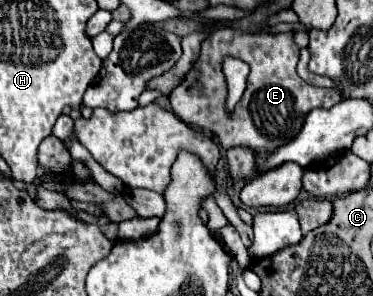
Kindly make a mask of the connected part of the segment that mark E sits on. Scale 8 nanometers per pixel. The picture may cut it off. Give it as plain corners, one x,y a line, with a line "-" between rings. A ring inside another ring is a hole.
230,27
216,29
212,37
202,43
202,51
196,61
198,75
188,81
186,73
186,79
176,89
172,89
172,111
188,125
198,125
212,131
226,149
236,145
248,145
252,151
256,151
256,147
278,147
280,143
288,143
288,139
292,139
292,135
300,131
304,115
308,115
308,111
316,107
332,107
342,99
336,89
312,87
304,79
300,79
296,75
298,57
300,49
292,41
292,33
268,35
242,33
240,29
-
224,57
236,57
250,65
248,87
234,111
226,109
228,89
222,73
-
188,85
192,85
192,89
188,89

